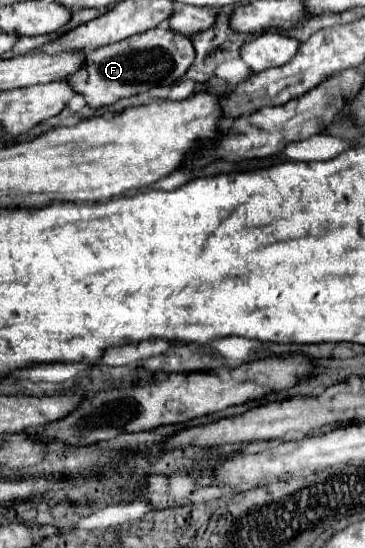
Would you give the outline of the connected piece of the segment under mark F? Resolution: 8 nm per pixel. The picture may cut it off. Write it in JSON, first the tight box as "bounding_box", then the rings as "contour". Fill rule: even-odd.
{"bounding_box":[68,26,194,108],"contour":[[[158,26],[144,34],[134,34],[116,44],[86,52],[86,58],[76,74],[68,76],[74,92],[82,94],[90,108],[110,106],[122,98],[130,98],[152,90],[154,86],[168,86],[180,80],[194,60],[192,42],[186,36],[176,36],[170,28]]]}

